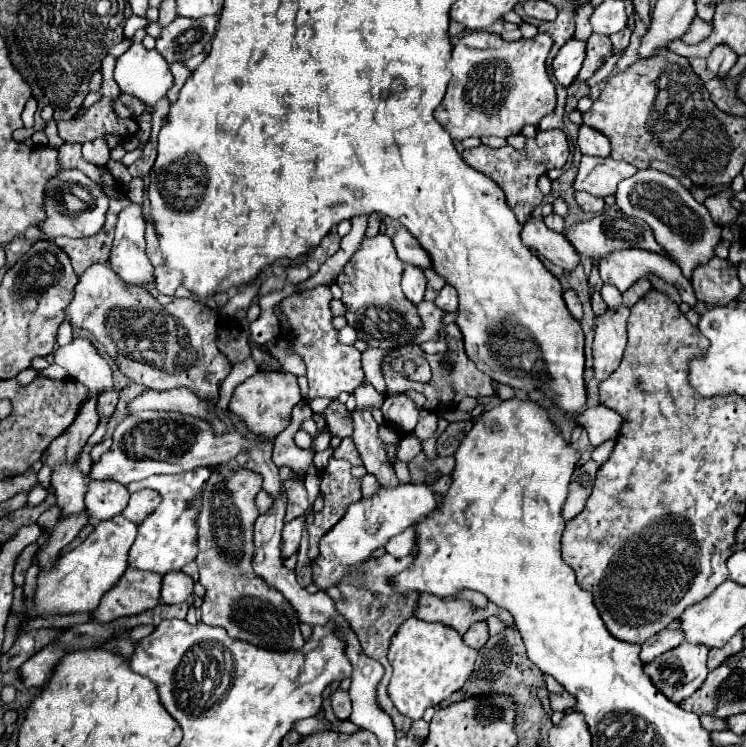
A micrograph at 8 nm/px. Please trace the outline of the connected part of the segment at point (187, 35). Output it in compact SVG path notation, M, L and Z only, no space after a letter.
M179 16L167 28L163 28L157 38L157 50L161 56L171 62L185 62L191 56L199 54L215 36L215 28L219 24L219 16L201 16L201 18L185 18Z

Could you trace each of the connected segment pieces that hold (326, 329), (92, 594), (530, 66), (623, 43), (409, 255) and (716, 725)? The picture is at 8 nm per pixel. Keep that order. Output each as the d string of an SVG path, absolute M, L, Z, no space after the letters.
M315 286L311 290L283 298L279 302L279 308L287 320L285 334L291 334L287 338L287 344L295 354L299 354L303 358L303 362L307 366L307 378L309 378L307 398L309 400L313 400L317 396L335 400L341 392L353 392L363 380L361 352L355 346L341 344L339 330L333 328L333 314L329 308L331 300L333 300L333 296L331 296L329 286Z
M113 516L111 520L99 522L93 532L71 552L59 558L55 568L41 572L37 576L35 608L27 610L29 616L49 616L49 614L73 614L95 610L101 596L123 576L127 570L127 552L135 542L137 526L127 518Z
M491 32L467 34L453 48L453 58L449 62L453 78L443 102L435 110L435 120L449 130L453 140L469 136L509 138L519 134L525 124L539 126L557 104L555 84L545 68L551 46L553 40L547 32L517 42L505 42Z
M625 28L623 32L617 32L617 34L611 36L611 42L613 42L613 46L615 46L615 50L613 50L615 54L619 54L619 52L623 52L623 50L627 48L629 36L631 36L631 28Z
M405 228L397 230L393 238L393 246L405 264L415 264L419 268L431 268L431 260L427 252L423 252L423 246Z
M701 716L701 724L705 730L727 730L727 722L725 720L719 720L715 716Z

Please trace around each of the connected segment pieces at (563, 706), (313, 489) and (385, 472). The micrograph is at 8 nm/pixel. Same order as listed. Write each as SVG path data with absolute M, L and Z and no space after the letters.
M569 692L563 694L551 694L551 708L565 712L569 708L575 708L575 696L571 696Z
M311 468L311 470L309 470L309 474L305 476L305 488L307 490L309 502L309 508L304 514L304 516L307 517L315 498L317 498L317 494L319 494L319 470L315 470L315 468Z
M355 410L353 412L355 432L353 442L359 450L359 456L363 460L363 466L369 474L373 474L379 482L379 486L395 488L399 486L399 480L393 472L393 464L387 458L385 444L379 438L379 424L373 420L369 410Z

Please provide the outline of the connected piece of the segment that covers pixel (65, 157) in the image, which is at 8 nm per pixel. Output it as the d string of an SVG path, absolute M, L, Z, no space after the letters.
M65 142L61 148L59 148L59 162L63 168L77 168L81 172L85 172L91 180L95 180L97 184L101 184L101 172L95 164L87 162L83 156L81 156L81 144L69 144Z

